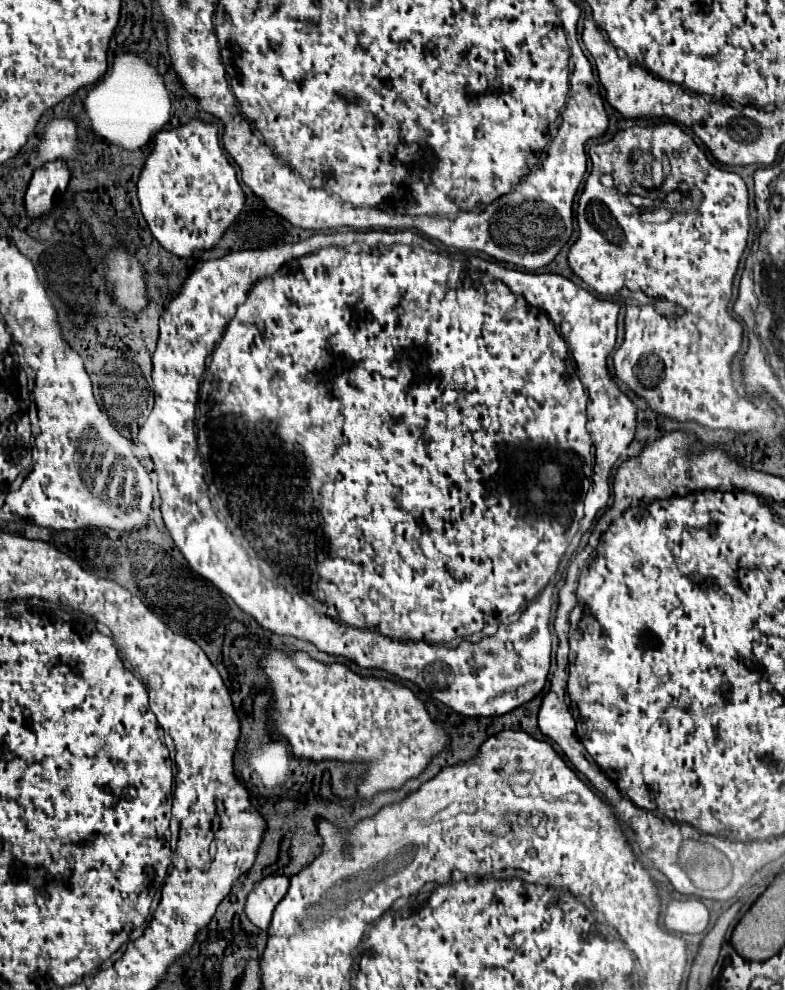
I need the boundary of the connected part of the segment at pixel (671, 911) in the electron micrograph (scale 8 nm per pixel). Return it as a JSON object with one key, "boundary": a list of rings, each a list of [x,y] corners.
{"boundary":[[[672,900],[666,908],[666,928],[670,932],[680,932],[680,934],[700,934],[706,930],[710,922],[710,912],[708,908],[696,900]]]}

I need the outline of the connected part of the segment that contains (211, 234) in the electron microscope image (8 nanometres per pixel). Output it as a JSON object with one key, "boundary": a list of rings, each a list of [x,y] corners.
{"boundary":[[[190,120],[180,128],[161,130],[155,135],[153,153],[146,159],[136,187],[140,208],[150,232],[168,252],[180,258],[190,258],[194,250],[212,248],[244,208],[244,192],[232,164],[220,148],[218,128],[200,120]]]}

